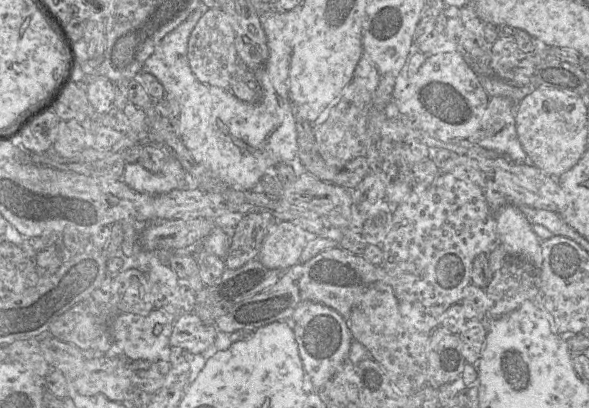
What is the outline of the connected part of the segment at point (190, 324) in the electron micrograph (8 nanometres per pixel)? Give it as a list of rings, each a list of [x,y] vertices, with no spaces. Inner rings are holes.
[[[192,312],[177,317],[169,345],[170,348],[179,347],[194,355],[202,354],[206,359],[209,359],[217,352],[214,346],[216,336],[216,327],[204,323]]]

